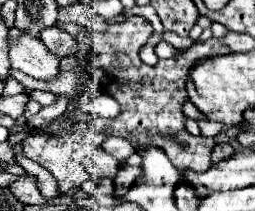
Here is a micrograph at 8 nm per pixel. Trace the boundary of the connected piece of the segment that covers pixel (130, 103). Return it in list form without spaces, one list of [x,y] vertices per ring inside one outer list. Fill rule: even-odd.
[[[132,17],[130,21],[124,21],[118,25],[112,24],[106,29],[106,33],[98,33],[98,31],[92,33],[90,53],[86,55],[86,59],[80,59],[80,61],[86,61],[86,63],[82,63],[86,71],[98,69],[98,71],[106,73],[106,75],[100,75],[102,81],[106,81],[104,89],[120,103],[122,111],[118,117],[106,119],[106,123],[102,117],[96,117],[94,125],[90,125],[90,127],[102,127],[102,131],[108,131],[110,135],[122,135],[124,139],[128,139],[134,145],[138,155],[144,145],[158,146],[170,157],[170,163],[178,169],[181,179],[185,181],[183,173],[186,169],[196,172],[210,169],[210,163],[212,163],[210,153],[212,153],[212,147],[216,145],[214,139],[192,137],[188,131],[184,131],[186,117],[182,113],[182,105],[188,101],[188,93],[186,93],[188,71],[198,61],[216,57],[216,55],[228,55],[228,53],[232,53],[232,49],[228,45],[224,45],[220,39],[208,39],[204,43],[192,45],[188,51],[184,51],[176,59],[160,59],[160,63],[156,67],[148,67],[140,61],[138,49],[148,41],[148,37],[152,33],[154,33],[152,25],[142,17]],[[170,137],[182,139],[186,143],[186,147],[176,145],[174,139],[170,139]]]

